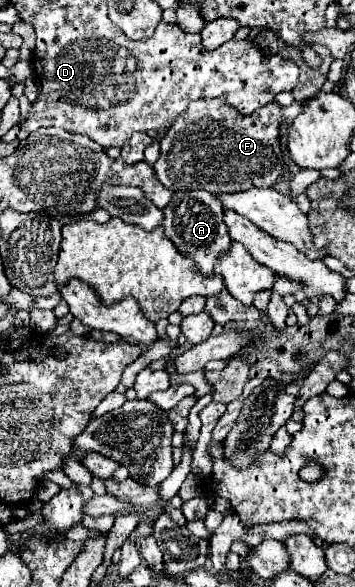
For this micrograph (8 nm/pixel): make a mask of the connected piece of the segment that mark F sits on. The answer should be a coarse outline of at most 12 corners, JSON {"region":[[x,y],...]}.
{"region":[[202,99],[160,139],[170,191],[274,187],[282,107]]}

